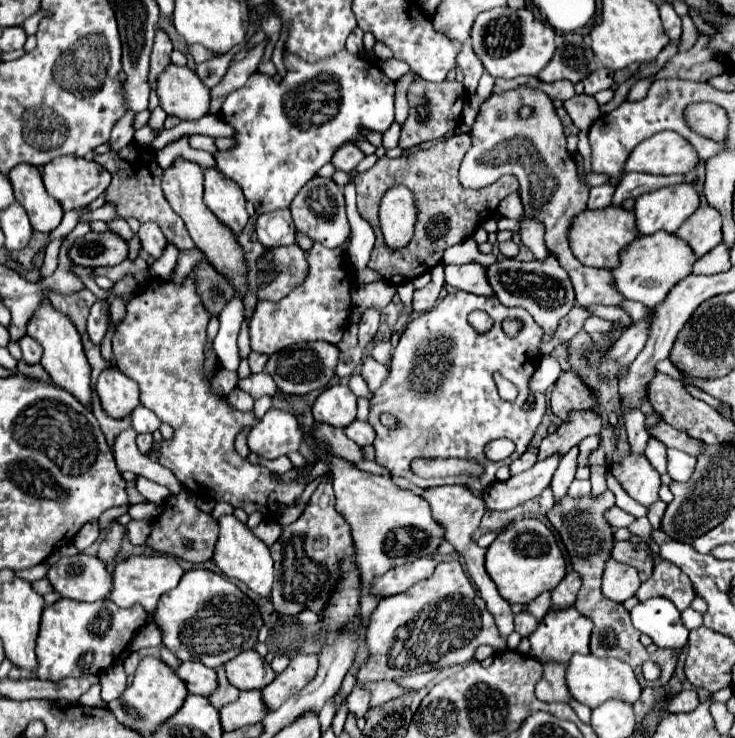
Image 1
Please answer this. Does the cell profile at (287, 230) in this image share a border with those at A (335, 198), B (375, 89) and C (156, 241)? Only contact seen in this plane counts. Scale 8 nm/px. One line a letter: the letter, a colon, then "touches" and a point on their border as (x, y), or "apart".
A: touches (292, 219)
B: touches (273, 210)
C: apart

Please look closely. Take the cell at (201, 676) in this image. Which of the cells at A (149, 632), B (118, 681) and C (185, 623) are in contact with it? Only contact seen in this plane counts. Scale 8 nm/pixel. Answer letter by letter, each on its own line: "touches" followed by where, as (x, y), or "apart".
A: apart
B: apart
C: touches (201, 663)

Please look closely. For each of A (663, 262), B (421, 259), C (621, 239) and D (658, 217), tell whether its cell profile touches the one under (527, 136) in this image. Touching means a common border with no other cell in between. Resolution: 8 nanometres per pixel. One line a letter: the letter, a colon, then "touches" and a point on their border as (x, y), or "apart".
A: touches (616, 287)
B: touches (491, 182)
C: touches (573, 252)
D: apart

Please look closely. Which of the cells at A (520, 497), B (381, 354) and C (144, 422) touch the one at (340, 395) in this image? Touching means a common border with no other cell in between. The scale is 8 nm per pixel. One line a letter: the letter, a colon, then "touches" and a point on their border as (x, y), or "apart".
A: apart
B: apart
C: apart

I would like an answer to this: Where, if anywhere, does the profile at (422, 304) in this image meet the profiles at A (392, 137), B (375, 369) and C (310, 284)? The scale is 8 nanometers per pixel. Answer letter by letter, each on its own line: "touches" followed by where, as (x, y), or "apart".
A: apart
B: apart
C: apart

